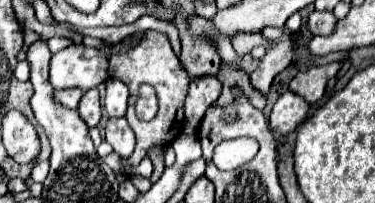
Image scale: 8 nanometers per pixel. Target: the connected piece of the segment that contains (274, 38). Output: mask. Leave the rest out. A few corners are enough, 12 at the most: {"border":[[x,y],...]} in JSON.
{"border":[[266,27],[272,47],[250,81],[266,95],[272,79],[294,61],[296,35]]}

